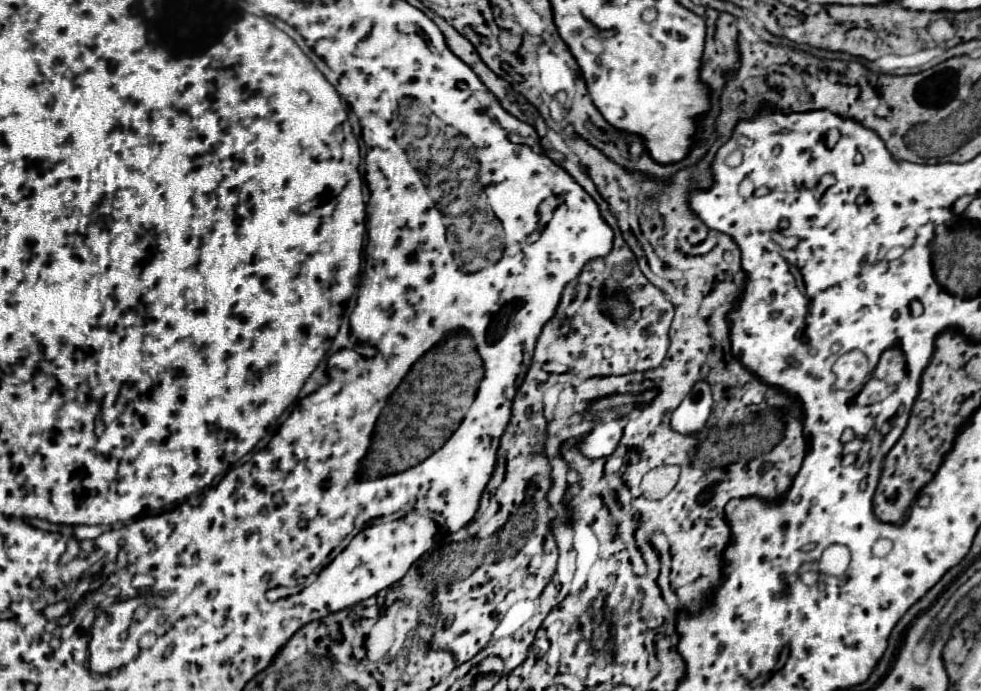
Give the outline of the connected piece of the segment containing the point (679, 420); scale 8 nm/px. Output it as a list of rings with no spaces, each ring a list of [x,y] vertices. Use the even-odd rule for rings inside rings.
[[[699,381],[693,385],[691,393],[683,399],[677,411],[671,417],[671,427],[677,433],[695,433],[705,427],[709,419],[714,400],[711,387],[707,381]]]

